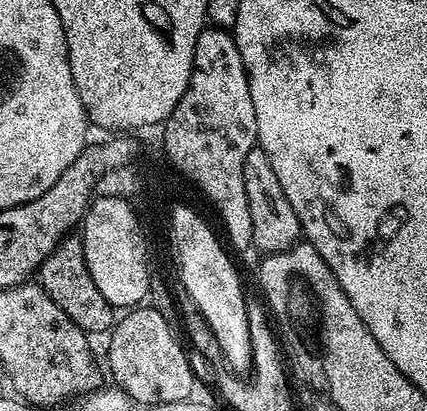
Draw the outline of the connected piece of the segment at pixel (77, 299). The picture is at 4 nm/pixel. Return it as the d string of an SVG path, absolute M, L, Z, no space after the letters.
M68 235L60 241L39 268L37 281L43 286L49 299L53 299L53 303L57 303L57 307L61 307L61 311L65 311L65 315L69 315L69 319L77 323L77 327L81 327L84 333L106 334L114 326L117 310L108 303L105 295L101 295L101 291L97 291L97 283L93 283L93 275L89 275L89 267L85 263L83 242L78 236Z

